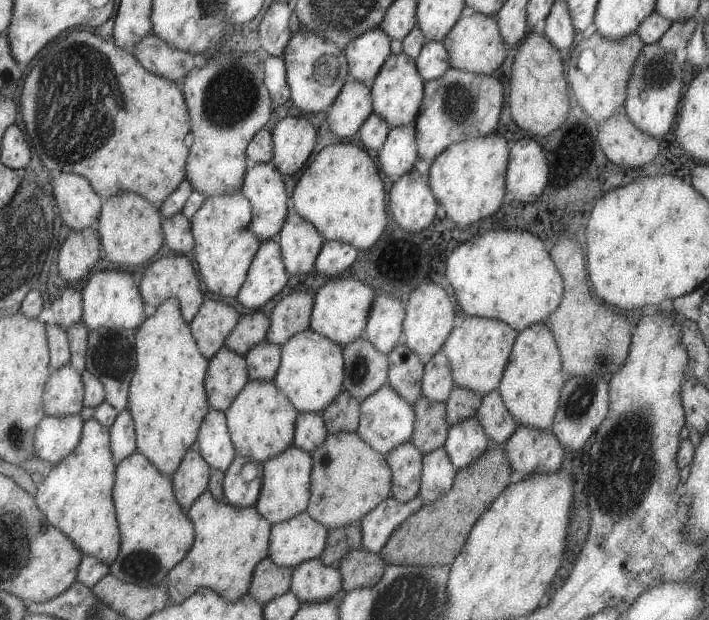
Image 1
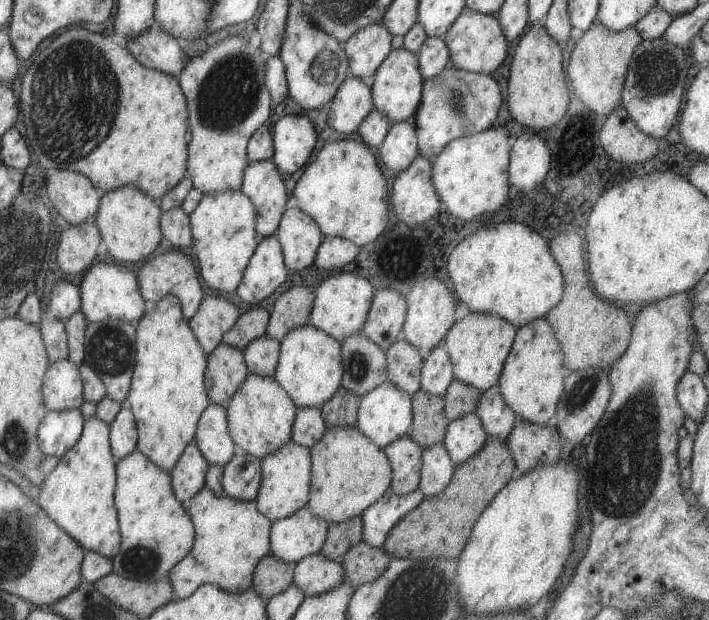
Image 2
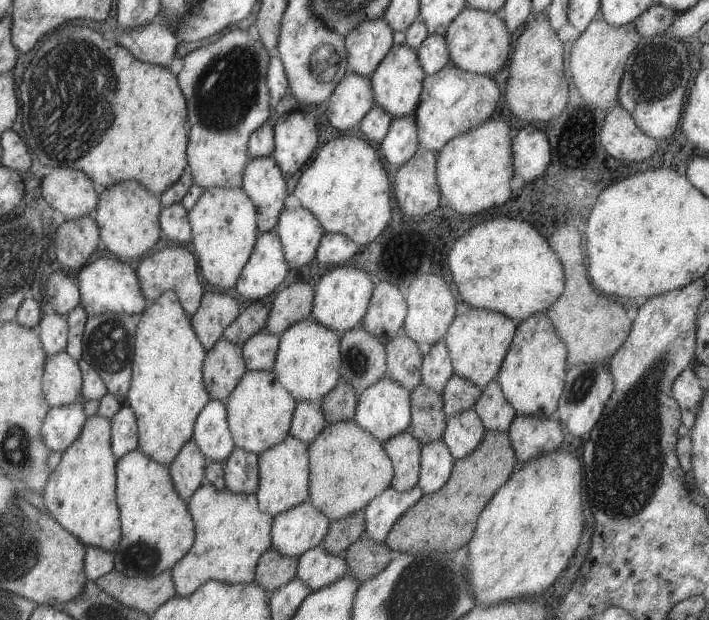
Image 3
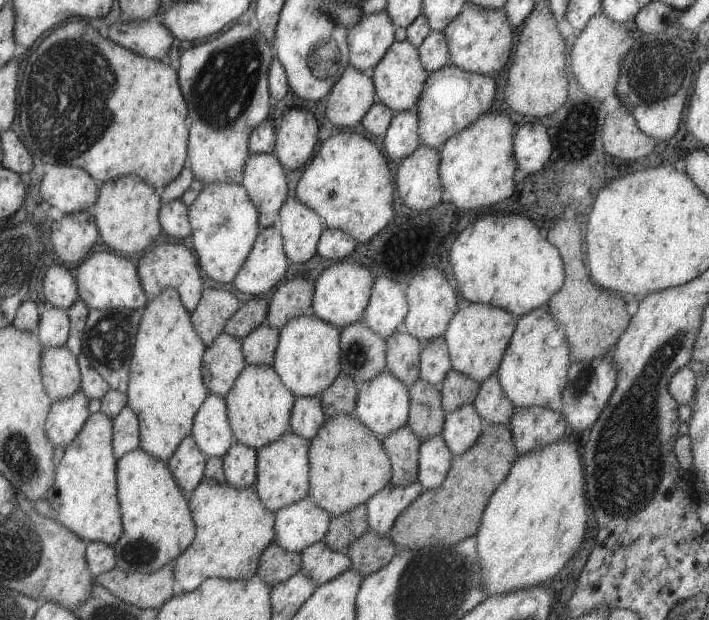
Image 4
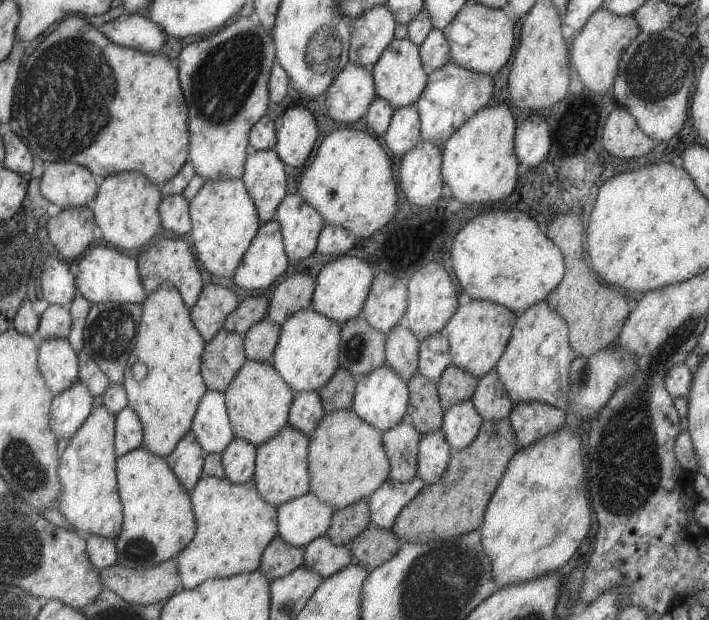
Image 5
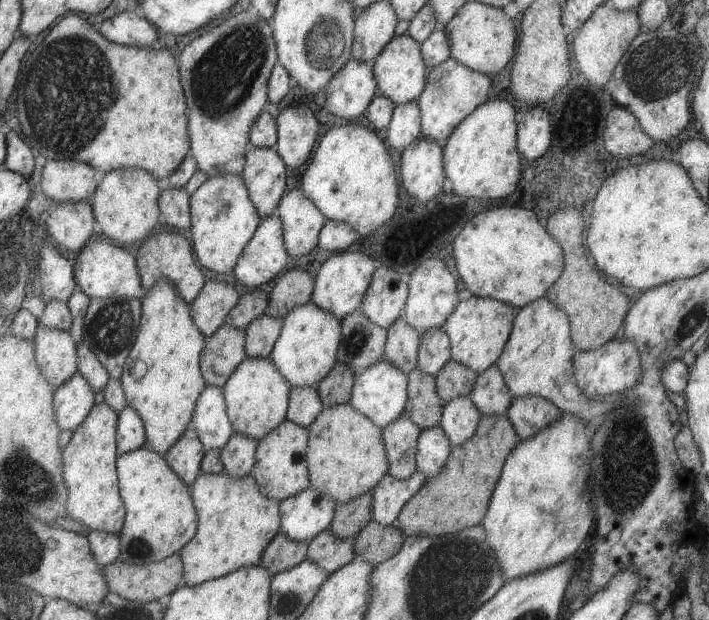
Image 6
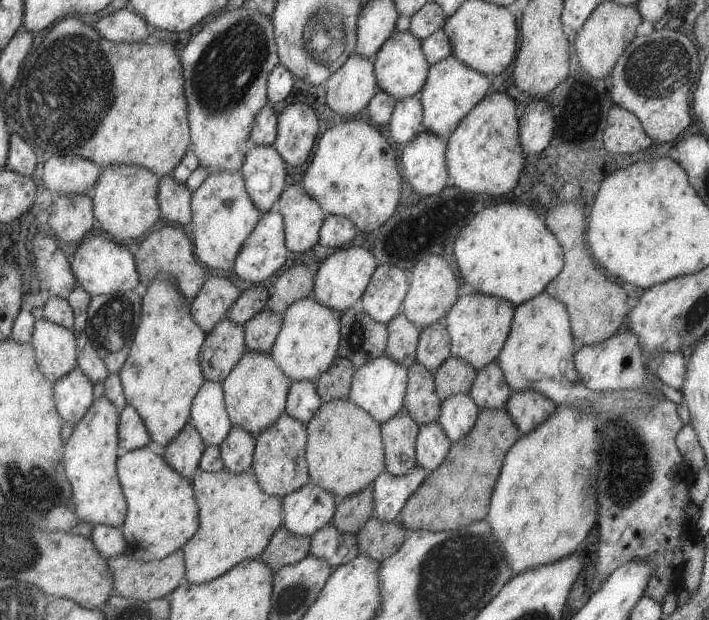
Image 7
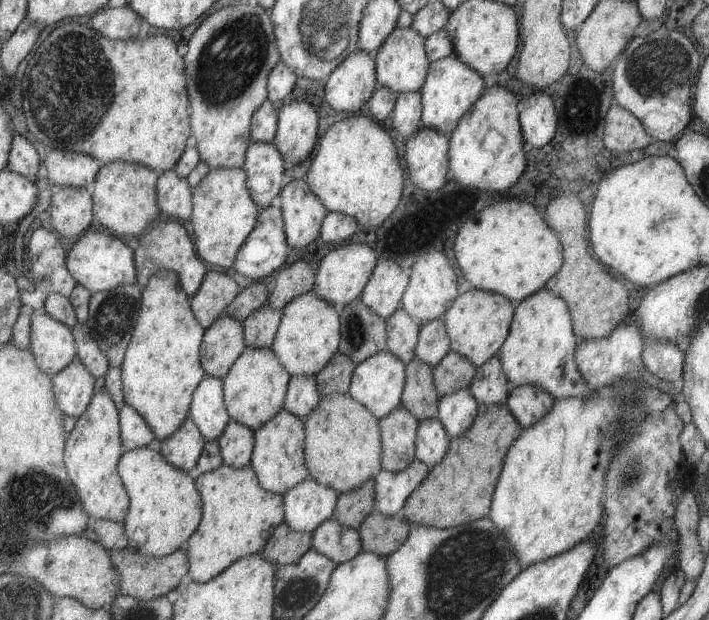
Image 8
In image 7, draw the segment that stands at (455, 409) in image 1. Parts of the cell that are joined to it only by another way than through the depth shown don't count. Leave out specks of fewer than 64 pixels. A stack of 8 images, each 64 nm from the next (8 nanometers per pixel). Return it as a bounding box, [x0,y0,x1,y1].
[433,355,476,401]

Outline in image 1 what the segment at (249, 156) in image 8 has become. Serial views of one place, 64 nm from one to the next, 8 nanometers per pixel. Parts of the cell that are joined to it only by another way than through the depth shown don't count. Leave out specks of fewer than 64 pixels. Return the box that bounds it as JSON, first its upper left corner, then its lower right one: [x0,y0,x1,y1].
[240,161,288,241]

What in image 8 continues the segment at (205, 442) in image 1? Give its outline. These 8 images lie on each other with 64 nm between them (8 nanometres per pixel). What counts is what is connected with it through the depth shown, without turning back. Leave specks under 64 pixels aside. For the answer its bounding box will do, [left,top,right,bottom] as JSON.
[188,374,231,441]

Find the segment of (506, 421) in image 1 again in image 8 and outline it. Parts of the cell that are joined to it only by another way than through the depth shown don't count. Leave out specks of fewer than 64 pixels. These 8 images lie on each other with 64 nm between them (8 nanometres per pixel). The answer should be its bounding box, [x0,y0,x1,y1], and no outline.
[468,355,511,404]

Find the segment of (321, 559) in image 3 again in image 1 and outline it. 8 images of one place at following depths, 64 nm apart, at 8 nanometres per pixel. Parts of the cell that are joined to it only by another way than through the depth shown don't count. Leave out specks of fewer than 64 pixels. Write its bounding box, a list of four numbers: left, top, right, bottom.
[290,558,342,602]

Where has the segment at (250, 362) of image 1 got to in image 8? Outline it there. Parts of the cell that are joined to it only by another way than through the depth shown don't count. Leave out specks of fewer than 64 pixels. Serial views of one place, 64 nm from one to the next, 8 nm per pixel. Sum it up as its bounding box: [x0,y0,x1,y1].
[242,304,282,348]

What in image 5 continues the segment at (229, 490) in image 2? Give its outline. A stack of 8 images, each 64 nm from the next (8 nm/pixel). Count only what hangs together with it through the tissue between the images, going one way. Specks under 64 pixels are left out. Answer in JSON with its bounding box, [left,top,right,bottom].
[220,437,256,484]

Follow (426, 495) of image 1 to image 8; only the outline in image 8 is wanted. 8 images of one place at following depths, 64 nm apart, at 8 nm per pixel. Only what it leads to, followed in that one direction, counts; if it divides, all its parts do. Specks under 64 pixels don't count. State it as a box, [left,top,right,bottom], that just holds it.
[414,417,450,468]

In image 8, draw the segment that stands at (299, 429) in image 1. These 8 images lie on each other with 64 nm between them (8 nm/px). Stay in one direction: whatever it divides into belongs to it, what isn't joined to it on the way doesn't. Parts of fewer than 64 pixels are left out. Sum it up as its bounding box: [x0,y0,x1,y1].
[283,376,320,420]

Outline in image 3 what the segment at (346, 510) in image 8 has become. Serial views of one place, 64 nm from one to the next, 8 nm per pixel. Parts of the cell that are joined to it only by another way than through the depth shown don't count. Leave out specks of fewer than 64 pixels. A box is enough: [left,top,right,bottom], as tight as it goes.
[321,509,364,556]

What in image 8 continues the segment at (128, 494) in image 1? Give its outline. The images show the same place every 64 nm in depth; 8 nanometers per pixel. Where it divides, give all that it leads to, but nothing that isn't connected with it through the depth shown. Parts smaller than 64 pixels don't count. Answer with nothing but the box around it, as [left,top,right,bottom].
[116,445,202,558]

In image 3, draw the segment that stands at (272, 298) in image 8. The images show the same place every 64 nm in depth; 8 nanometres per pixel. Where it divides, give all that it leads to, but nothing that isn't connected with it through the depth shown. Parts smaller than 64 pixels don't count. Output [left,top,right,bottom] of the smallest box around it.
[266,282,314,335]

